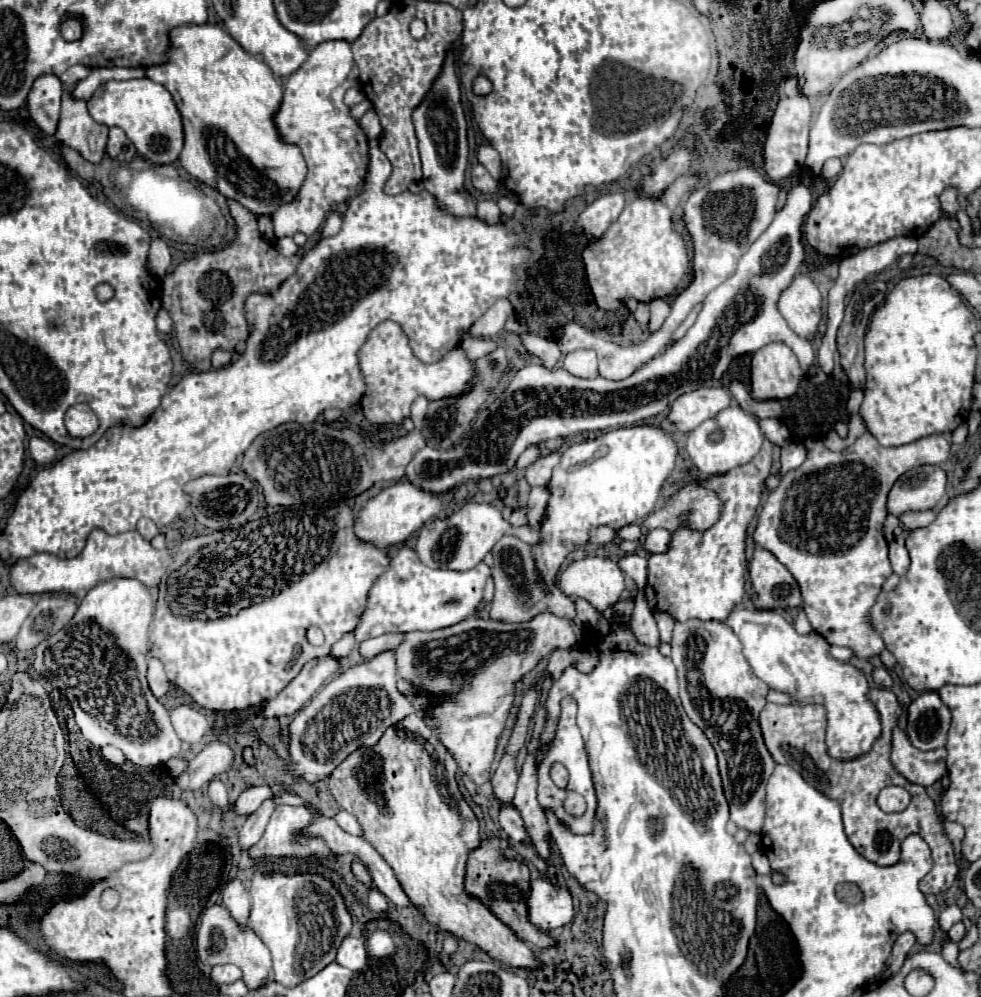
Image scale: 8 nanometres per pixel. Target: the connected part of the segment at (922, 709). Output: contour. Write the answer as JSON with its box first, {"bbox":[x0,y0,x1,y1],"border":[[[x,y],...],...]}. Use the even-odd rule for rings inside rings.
{"bbox":[908,693,950,751],"border":[[[922,693],[916,701],[912,701],[908,709],[908,739],[920,751],[932,751],[946,745],[946,733],[950,729],[950,709],[942,703],[938,693]]]}

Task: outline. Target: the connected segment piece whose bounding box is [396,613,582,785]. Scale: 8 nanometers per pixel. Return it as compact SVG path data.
M542 613L534 617L530 623L500 623L474 615L452 627L406 633L404 641L396 649L398 677L406 679L420 695L438 699L436 703L428 705L428 711L422 717L424 723L436 733L440 743L452 753L460 771L476 785L482 785L490 781L490 767L494 761L498 737L506 727L506 719L514 703L516 683L528 671L532 671L538 665L538 661L544 659L552 649L558 647L574 649L580 645L580 641L582 641L582 631L574 625L574 621L550 613Z

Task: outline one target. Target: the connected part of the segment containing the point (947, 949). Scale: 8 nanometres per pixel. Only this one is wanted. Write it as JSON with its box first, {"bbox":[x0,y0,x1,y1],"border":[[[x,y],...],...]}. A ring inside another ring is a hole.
{"bbox":[942,941,962,969],"border":[[[948,941],[948,943],[942,947],[942,957],[944,957],[952,967],[962,969],[960,963],[958,963],[958,953],[960,953],[960,949],[958,949],[958,945],[954,945],[952,941]]]}

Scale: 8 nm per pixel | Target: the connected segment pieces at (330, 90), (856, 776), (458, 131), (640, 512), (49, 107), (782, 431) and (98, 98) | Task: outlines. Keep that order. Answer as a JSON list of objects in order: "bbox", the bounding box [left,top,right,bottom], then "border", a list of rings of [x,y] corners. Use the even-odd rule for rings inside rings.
[{"bbox":[270,41,368,239],"border":[[[324,41],[308,55],[308,61],[286,79],[284,101],[274,117],[284,141],[296,143],[308,163],[306,183],[296,201],[282,205],[270,219],[276,239],[296,233],[314,235],[334,203],[354,197],[368,173],[368,137],[344,105],[344,93],[358,81],[358,67],[348,41]]]},{"bbox":[760,689,958,895],"border":[[[872,689],[870,691],[870,701],[878,707],[880,717],[882,717],[882,735],[874,743],[872,751],[866,755],[860,755],[852,761],[834,761],[824,743],[826,735],[826,711],[822,705],[774,705],[766,703],[766,707],[760,711],[760,729],[764,743],[776,763],[784,763],[794,767],[806,783],[810,783],[816,791],[826,795],[828,799],[836,799],[840,809],[842,809],[842,821],[844,821],[844,831],[852,847],[868,861],[876,865],[894,865],[900,859],[900,843],[910,835],[910,833],[920,833],[926,843],[932,845],[932,857],[934,857],[934,867],[930,875],[926,875],[920,883],[919,888],[924,895],[930,893],[942,893],[952,887],[958,875],[958,865],[954,859],[952,843],[944,835],[942,823],[936,813],[934,801],[928,797],[926,789],[922,785],[910,783],[906,777],[902,777],[894,765],[890,763],[890,751],[892,751],[892,729],[898,725],[902,707],[896,699],[896,695],[888,689]],[[888,773],[890,773],[890,785],[900,785],[906,787],[906,791],[912,795],[912,801],[906,811],[900,813],[884,813],[880,811],[876,797],[880,789],[888,785]]]},{"bbox":[412,51,476,219],"border":[[[448,51],[440,75],[432,83],[422,103],[414,109],[412,121],[418,137],[418,151],[424,171],[422,181],[426,191],[430,191],[438,207],[448,215],[456,219],[476,217],[476,201],[464,187],[468,167],[468,137],[466,137],[466,117],[460,103],[460,81],[454,67],[454,51]]]},{"bbox":[532,425,678,583],"border":[[[648,425],[608,431],[592,441],[584,441],[584,443],[568,447],[562,453],[560,463],[554,467],[552,479],[548,483],[550,499],[548,499],[546,517],[542,521],[542,541],[532,547],[536,567],[542,573],[542,581],[546,583],[556,581],[558,567],[564,563],[570,551],[576,551],[588,543],[588,531],[592,527],[608,525],[612,529],[622,529],[650,515],[656,505],[662,483],[674,469],[676,455],[678,455],[678,449],[672,437],[666,435],[662,429],[654,429]]]},{"bbox":[28,75,62,135],"border":[[[56,75],[38,77],[28,93],[30,117],[48,135],[56,133],[60,115],[60,95],[62,95],[62,83]]]},{"bbox":[758,419,790,447],"border":[[[760,419],[758,423],[760,423],[762,433],[764,433],[774,445],[784,447],[784,445],[790,443],[790,441],[788,441],[790,433],[788,433],[788,429],[786,429],[778,419]]]},{"bbox":[88,77,184,163],"border":[[[148,77],[130,81],[110,81],[100,85],[98,91],[88,99],[88,109],[98,123],[124,129],[138,153],[150,159],[152,163],[174,163],[184,147],[182,117],[170,91]]]}]

